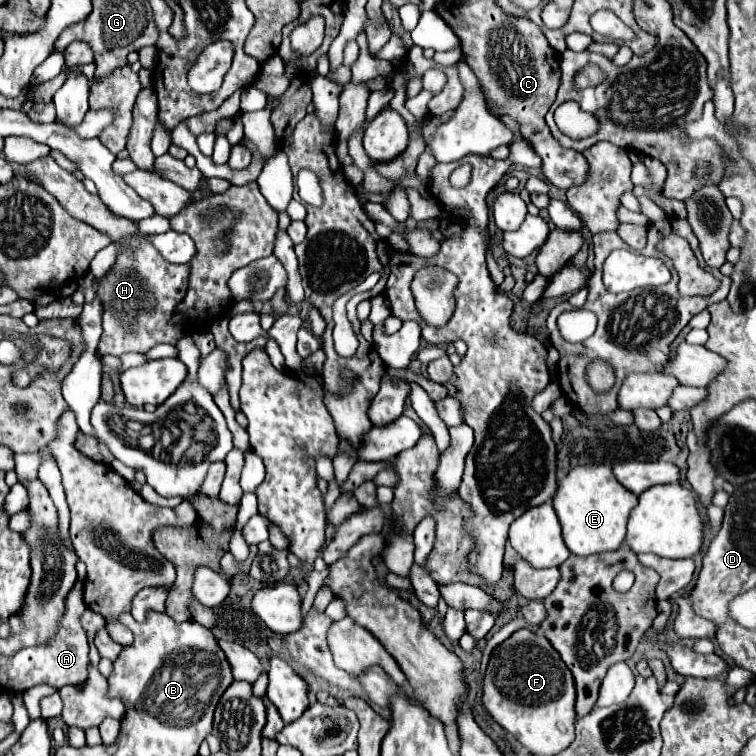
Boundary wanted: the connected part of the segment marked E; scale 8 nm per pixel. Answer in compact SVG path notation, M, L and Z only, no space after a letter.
M589 464L573 468L563 480L559 480L553 508L563 528L563 540L571 554L591 556L599 552L619 550L625 540L625 526L629 512L635 508L637 496L619 486L607 464Z

